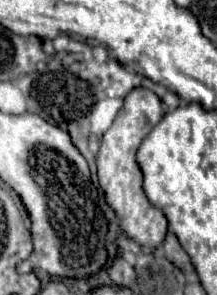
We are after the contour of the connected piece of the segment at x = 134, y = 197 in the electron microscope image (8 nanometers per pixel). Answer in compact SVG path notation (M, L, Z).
M143 86L133 88L125 96L125 104L119 110L115 122L103 134L101 148L99 148L99 154L97 154L99 184L105 190L105 200L117 212L123 232L129 238L137 240L143 246L145 254L151 254L159 244L163 244L165 234L167 234L167 218L159 208L155 208L147 200L147 196L143 192L143 174L141 174L141 168L135 160L135 154L137 154L137 148L139 148L141 140L151 132L151 128L163 116L165 116L165 112L163 112L161 100L153 90L143 88Z

